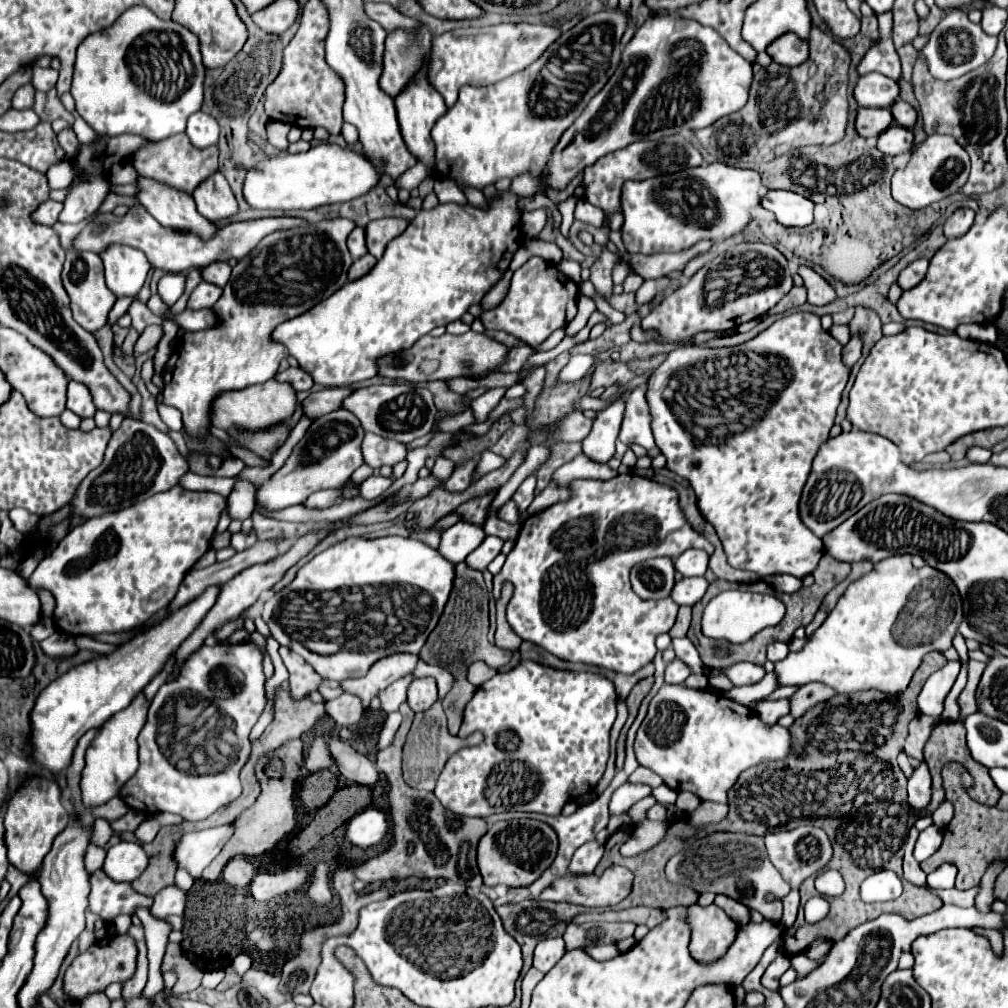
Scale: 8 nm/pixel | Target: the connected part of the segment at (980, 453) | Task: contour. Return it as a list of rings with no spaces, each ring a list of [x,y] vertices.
[[[971,447],[969,451],[967,451],[967,459],[971,461],[971,463],[979,463],[979,461],[989,461],[989,457],[991,457],[991,449],[983,449],[983,447]]]

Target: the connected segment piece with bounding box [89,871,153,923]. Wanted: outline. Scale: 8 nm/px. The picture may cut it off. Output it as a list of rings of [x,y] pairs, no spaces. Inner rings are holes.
[[[95,871],[91,875],[89,909],[105,923],[113,923],[113,919],[121,913],[133,915],[137,907],[149,909],[151,901],[151,897],[137,893],[131,885],[113,885],[113,881],[103,871]]]

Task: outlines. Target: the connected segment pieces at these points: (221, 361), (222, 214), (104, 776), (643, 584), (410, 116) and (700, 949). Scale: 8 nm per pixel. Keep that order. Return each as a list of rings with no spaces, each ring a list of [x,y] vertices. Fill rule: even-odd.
[[[331,219],[307,227],[303,235],[295,229],[271,233],[247,257],[235,263],[223,295],[213,305],[219,323],[203,331],[185,333],[177,341],[161,375],[165,381],[163,403],[183,413],[183,425],[191,435],[199,437],[205,433],[211,423],[211,401],[221,391],[243,389],[275,377],[287,351],[283,343],[271,337],[273,329],[309,311],[347,283],[347,271],[353,259],[345,239],[353,227],[349,219]]]
[[[215,171],[201,185],[197,185],[193,199],[197,203],[197,211],[213,223],[225,221],[237,213],[235,195],[221,171]]]
[[[137,693],[131,705],[119,713],[115,713],[109,721],[105,721],[97,735],[91,739],[87,747],[87,757],[85,757],[85,769],[81,777],[81,791],[83,791],[83,803],[85,807],[95,807],[103,805],[109,799],[117,797],[119,787],[129,781],[135,771],[137,771],[137,735],[141,733],[145,721],[147,721],[147,709],[149,701],[145,699],[143,693]]]
[[[655,557],[641,561],[631,569],[631,585],[641,599],[665,599],[673,589],[673,575],[673,561],[669,557]]]
[[[423,73],[423,77],[419,77],[419,81],[415,81],[415,85],[411,85],[411,89],[405,89],[395,99],[395,107],[397,107],[401,137],[407,145],[407,149],[411,151],[411,155],[415,155],[415,159],[419,163],[423,163],[429,169],[429,175],[433,175],[433,169],[435,169],[435,143],[431,139],[431,127],[447,111],[447,105],[443,101],[443,97],[439,97],[439,93],[435,93],[435,89],[431,89],[431,85],[427,85],[427,73]]]
[[[717,905],[689,907],[691,921],[691,957],[699,963],[711,963],[721,959],[737,937],[739,925]]]

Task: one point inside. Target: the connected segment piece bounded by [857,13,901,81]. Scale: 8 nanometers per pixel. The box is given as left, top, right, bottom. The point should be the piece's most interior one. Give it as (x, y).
(881, 57)

